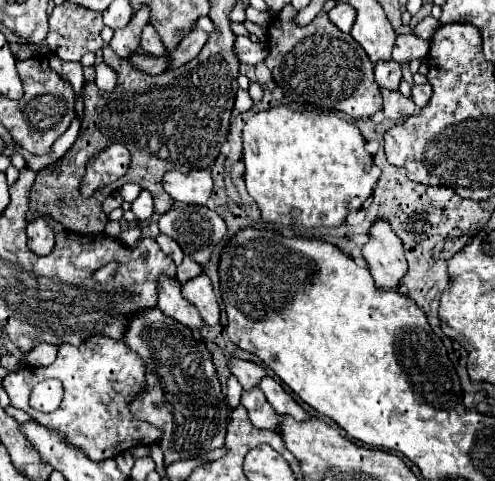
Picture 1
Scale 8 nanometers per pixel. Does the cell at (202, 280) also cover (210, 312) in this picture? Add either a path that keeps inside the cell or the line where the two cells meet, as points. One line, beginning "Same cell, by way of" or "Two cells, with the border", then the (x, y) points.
Same cell, by way of (209, 296)

